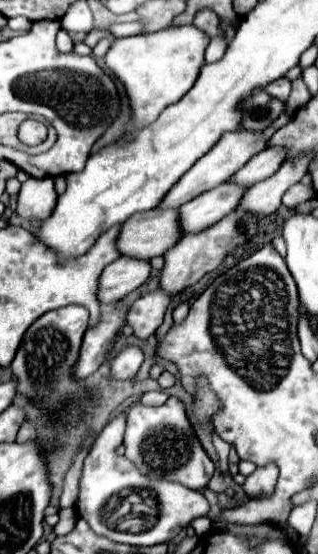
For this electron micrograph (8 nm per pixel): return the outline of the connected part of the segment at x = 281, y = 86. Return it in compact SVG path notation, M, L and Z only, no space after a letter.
M276 79L276 81L272 81L272 83L268 83L268 85L264 85L264 91L270 95L270 97L276 97L276 99L280 99L280 101L286 101L288 99L288 95L290 95L290 81L288 79Z

